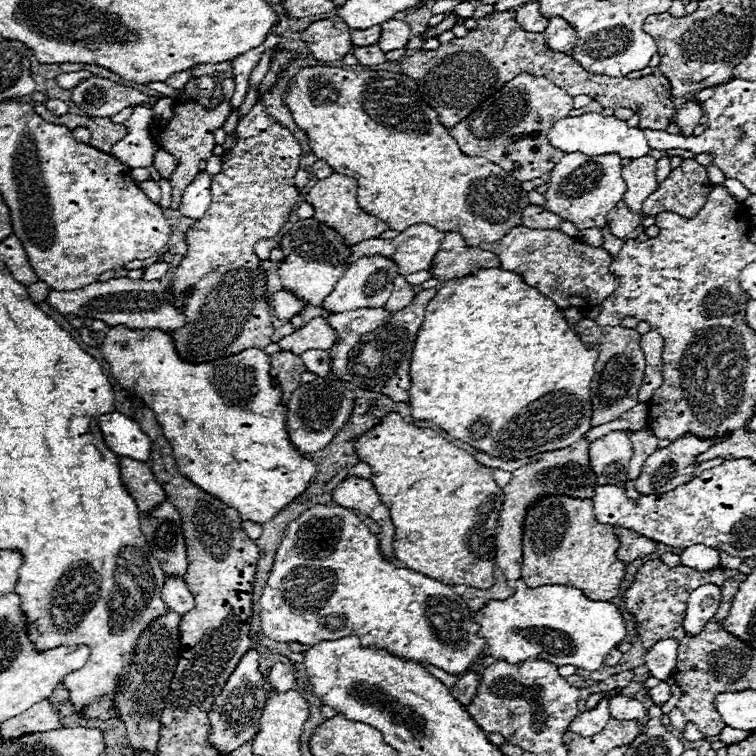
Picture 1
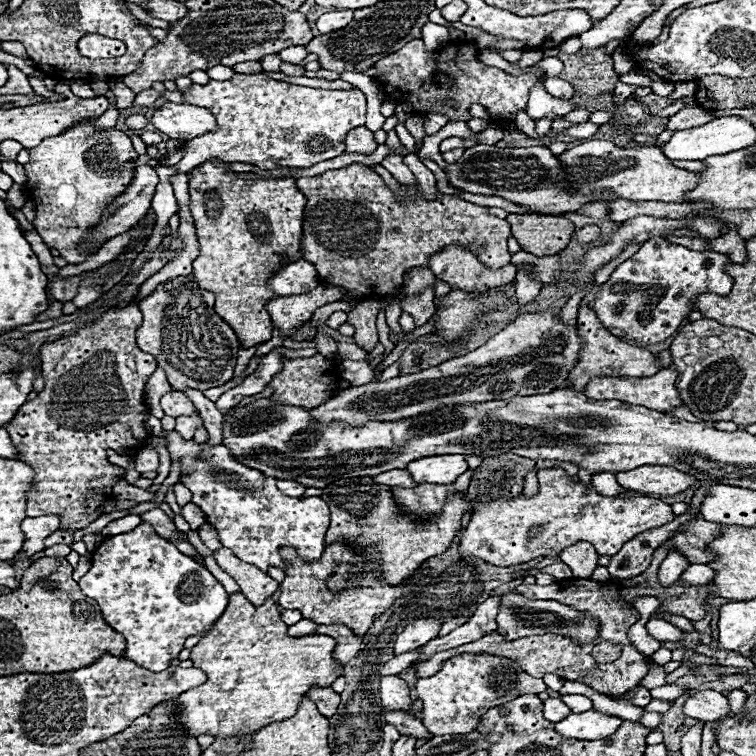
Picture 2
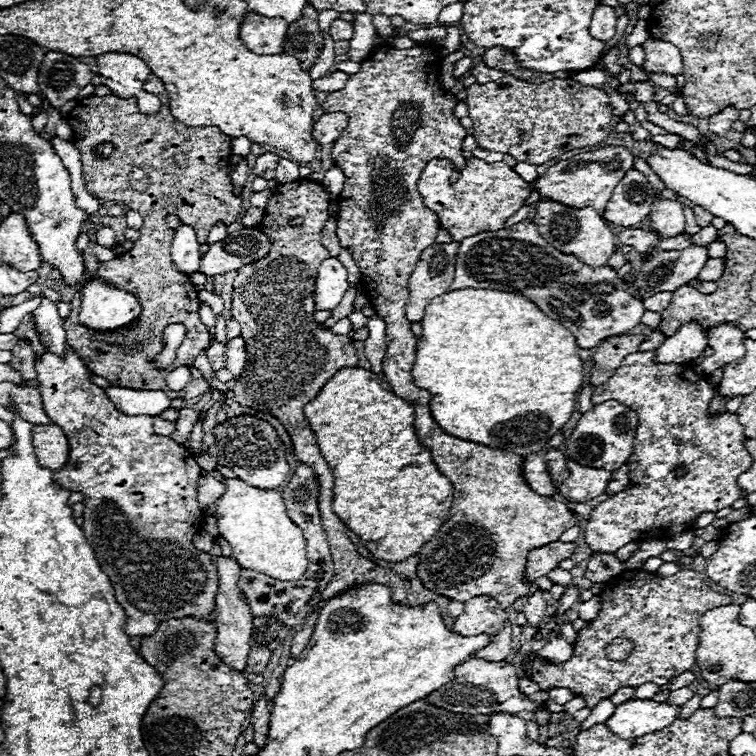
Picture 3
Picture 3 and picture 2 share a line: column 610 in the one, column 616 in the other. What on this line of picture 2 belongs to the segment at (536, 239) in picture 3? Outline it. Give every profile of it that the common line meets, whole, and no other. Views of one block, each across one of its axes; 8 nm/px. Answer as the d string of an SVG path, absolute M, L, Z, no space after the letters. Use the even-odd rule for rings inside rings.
M660 236L650 238L600 286L594 300L596 316L610 334L622 340L640 340L646 344L664 342L694 310L694 302L690 302L694 296L702 292L726 296L730 292L732 278L724 270L728 262L730 258L726 254L688 250Z

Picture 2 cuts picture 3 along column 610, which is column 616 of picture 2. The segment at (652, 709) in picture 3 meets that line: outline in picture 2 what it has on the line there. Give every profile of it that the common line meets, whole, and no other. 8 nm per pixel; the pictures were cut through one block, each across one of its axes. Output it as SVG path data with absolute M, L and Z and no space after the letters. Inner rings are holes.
M594 708L580 712L580 714L570 714L564 720L556 724L556 730L566 736L566 738L578 738L578 740L604 740L612 736L624 720L612 716L612 714L602 714L596 712Z

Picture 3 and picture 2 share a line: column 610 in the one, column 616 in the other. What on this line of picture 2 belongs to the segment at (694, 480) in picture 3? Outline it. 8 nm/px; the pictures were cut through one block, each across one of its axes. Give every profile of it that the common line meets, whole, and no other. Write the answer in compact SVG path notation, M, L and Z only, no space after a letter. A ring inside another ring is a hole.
M664 368L658 374L648 376L648 378L596 376L594 380L590 380L590 384L586 386L584 394L594 398L594 400L622 400L622 402L630 402L630 404L642 404L642 406L654 408L658 412L672 412L674 408L682 406L680 392L676 388L676 378L678 378L678 372L672 370L672 368ZM544 468L538 470L538 492L534 496L524 496L520 492L520 496L510 500L494 498L474 508L472 520L460 542L460 556L474 554L494 566L518 566L538 556L558 558L558 552L576 542L590 542L600 556L614 556L626 540L664 526L672 518L670 504L658 502L656 498L642 494L628 498L600 496L592 484L586 486L566 476L560 468Z

